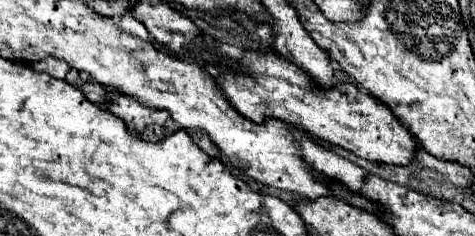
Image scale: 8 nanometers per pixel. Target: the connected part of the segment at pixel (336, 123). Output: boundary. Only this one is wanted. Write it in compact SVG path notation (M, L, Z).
M244 51L240 61L246 69L250 69L250 77L230 77L230 73L220 73L216 81L222 85L230 105L254 123L280 119L304 129L314 139L342 147L362 159L400 167L412 163L416 139L400 125L392 111L382 101L366 93L366 89L354 83L334 83L330 89L320 89L312 77L304 73L304 69L274 53Z

